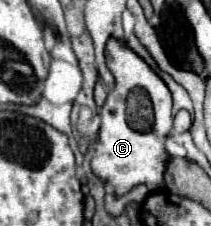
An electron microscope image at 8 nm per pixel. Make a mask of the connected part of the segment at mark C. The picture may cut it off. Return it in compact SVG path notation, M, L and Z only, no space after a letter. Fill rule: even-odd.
M110 39L106 47L106 63L116 77L116 85L100 111L100 133L92 157L92 171L98 179L116 187L118 197L126 195L136 185L146 185L150 191L164 189L164 171L170 161L164 141L172 131L170 91L130 47L120 45L116 39ZM144 99L150 99L152 117L140 113Z

